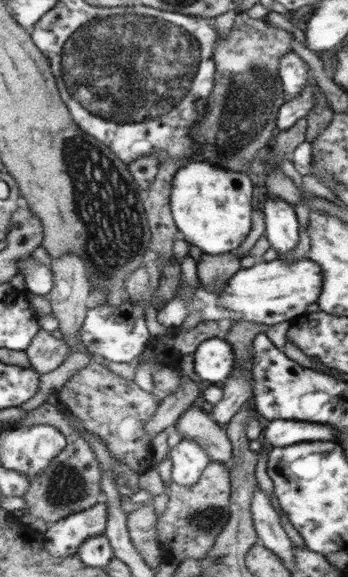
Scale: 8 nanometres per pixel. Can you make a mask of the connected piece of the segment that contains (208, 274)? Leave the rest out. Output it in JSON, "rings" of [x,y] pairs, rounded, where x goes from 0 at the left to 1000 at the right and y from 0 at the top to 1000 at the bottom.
{"rings":[[[580,438],[578,449],[563,456],[572,487],[606,504],[615,516],[644,508],[644,494],[672,480],[675,473],[693,466],[690,447],[675,438],[638,442],[598,442]]]}

